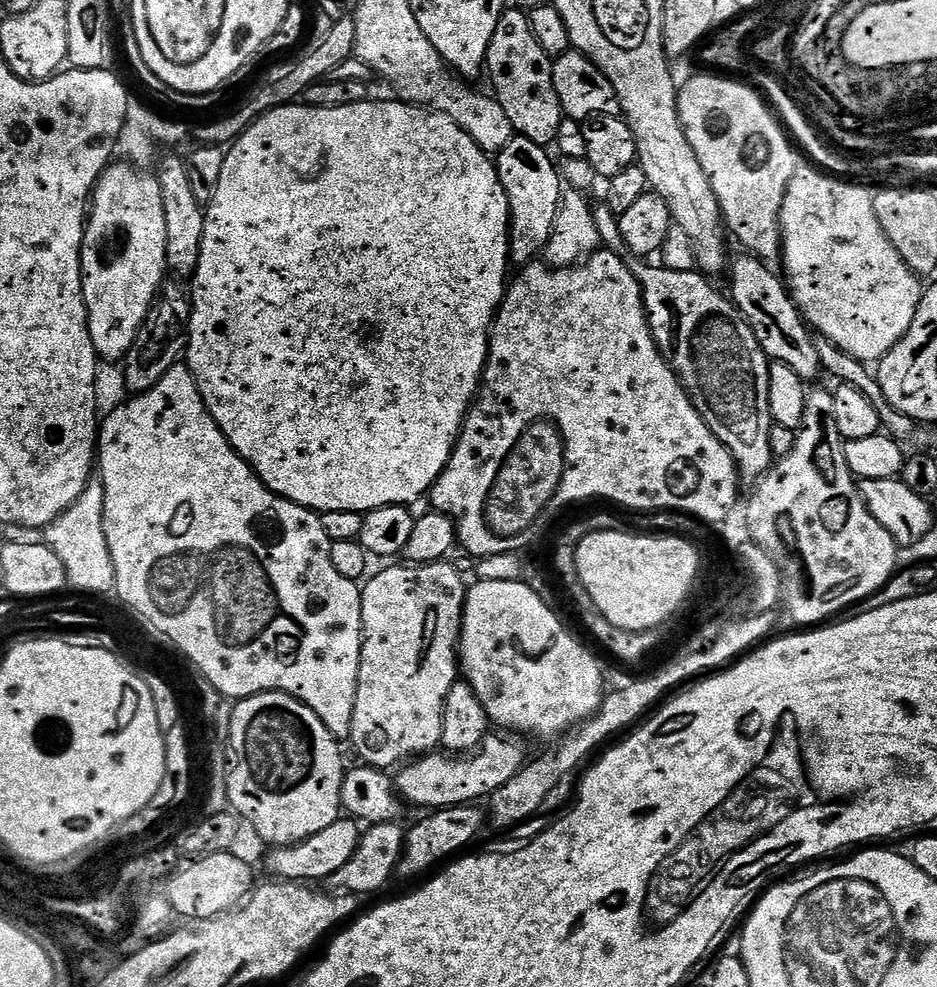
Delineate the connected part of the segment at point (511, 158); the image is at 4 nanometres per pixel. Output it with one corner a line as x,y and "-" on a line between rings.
513,135
512,141
501,150
495,161
496,173
500,176
502,186
506,190
508,209
512,215
510,225
510,260
513,265
531,264
543,253
544,247
550,242
550,234
554,230
554,218
560,209
562,195
562,176
558,164
548,157
549,149
543,144
530,142
530,138

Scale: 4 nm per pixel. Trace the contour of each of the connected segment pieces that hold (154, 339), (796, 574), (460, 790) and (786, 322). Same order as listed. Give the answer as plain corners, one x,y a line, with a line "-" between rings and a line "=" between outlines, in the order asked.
176,278
165,279
156,291
154,302
138,330
138,338
134,338
134,346
130,346
128,355
122,361
127,391
132,394
149,392
166,373
181,363
188,347
188,323
192,317
192,301
187,287
=
812,388
806,398
806,414
802,418
802,426
796,432
796,441
794,442
794,450
790,450
790,454
779,457
773,463
772,467
760,477
755,485
756,493
748,500
748,532
751,543
756,544
763,552
768,553
777,566
780,567
782,577
782,604
788,607
788,612
792,615
792,620
796,624
804,624
800,626
820,626
825,622
831,621
835,612
843,613
851,604
858,603
859,600
865,600
870,594
874,594
883,584
893,576
898,570
896,564
896,551
898,545
896,539
890,534
890,530
886,530
886,526
882,526
882,522
878,522
878,518
874,518
874,514
870,514
870,510
866,506
866,502
860,493
860,486
855,476
852,475
850,466
846,466
846,454
844,453
845,441
838,434
838,422
834,422
834,395
831,391
827,392
824,388
=
489,734
474,752
445,754
440,750
433,751
405,763
395,773
394,787
407,803
409,800
424,808
420,810
457,808
459,804
480,802
480,799
483,801
518,775
526,764
530,755
520,740
523,739
516,734
=
740,254
737,260
735,257
730,264
730,299
754,330
769,361
790,366
794,374
798,374
805,382
812,382
812,379
822,372
813,333
801,316
800,309
792,301
792,293
788,291
785,281
779,275
776,277
768,268
771,267
759,256

